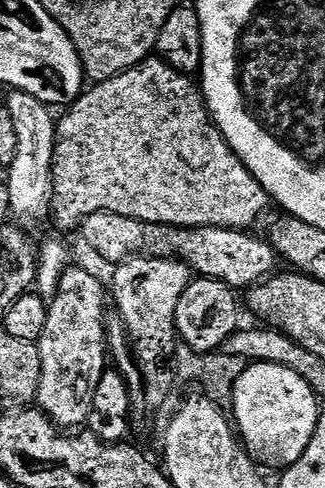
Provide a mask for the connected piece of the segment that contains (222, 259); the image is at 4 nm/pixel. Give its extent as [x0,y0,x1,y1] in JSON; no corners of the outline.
[79,211,281,289]

